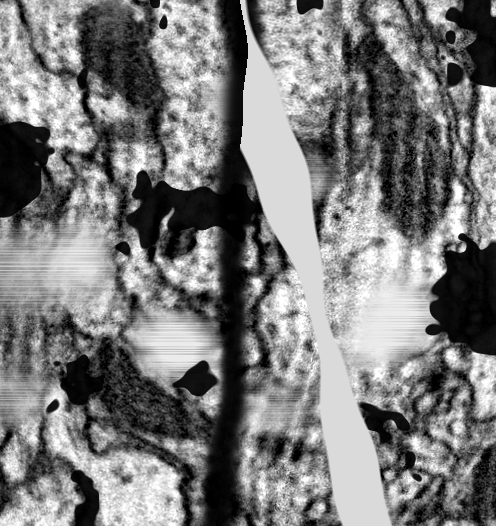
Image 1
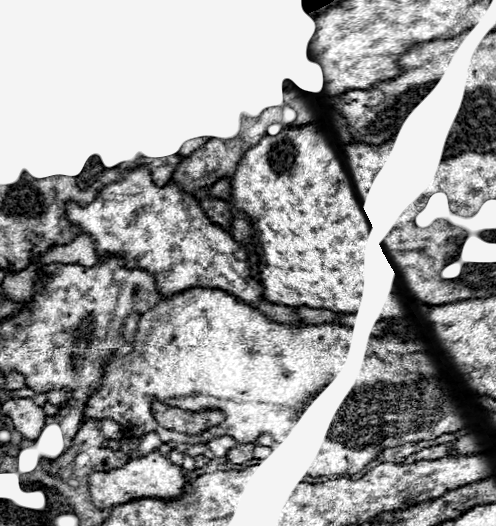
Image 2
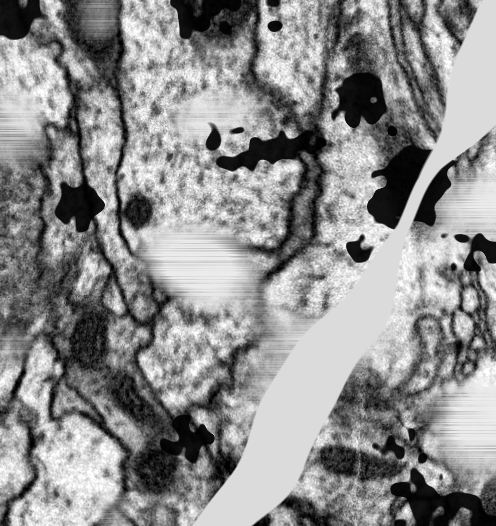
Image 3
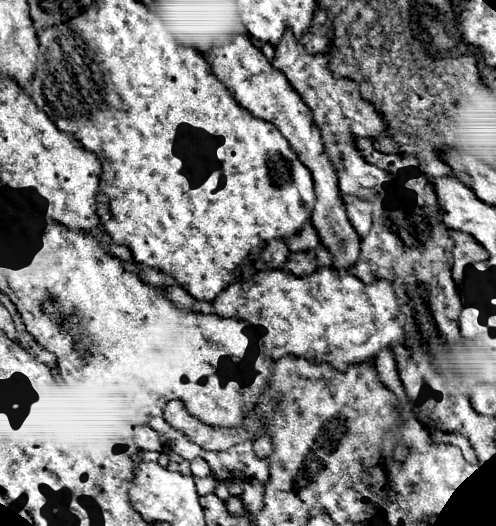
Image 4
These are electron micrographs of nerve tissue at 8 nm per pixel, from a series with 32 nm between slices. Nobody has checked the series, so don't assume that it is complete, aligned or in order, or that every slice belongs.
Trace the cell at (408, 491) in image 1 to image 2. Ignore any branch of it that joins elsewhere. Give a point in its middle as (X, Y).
(28, 420)

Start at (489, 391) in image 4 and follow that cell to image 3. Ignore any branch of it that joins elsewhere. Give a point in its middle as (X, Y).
(163, 519)

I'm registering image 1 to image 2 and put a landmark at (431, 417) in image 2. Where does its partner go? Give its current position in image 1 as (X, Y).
(423, 125)

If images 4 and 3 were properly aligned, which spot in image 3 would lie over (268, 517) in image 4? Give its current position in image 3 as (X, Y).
(433, 468)

